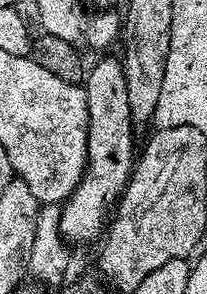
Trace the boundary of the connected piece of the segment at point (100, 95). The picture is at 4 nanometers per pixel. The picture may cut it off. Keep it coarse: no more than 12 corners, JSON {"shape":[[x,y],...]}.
{"shape":[[119,57],[91,63],[88,162],[63,203],[69,243],[105,233],[134,169]]}

